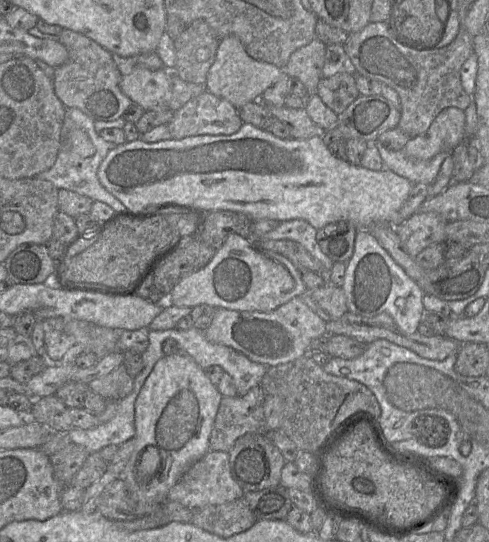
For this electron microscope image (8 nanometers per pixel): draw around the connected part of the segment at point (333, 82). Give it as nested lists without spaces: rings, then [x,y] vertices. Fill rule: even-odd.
[[[345,72],[322,77],[316,94],[337,115],[341,114],[360,95],[354,76]]]

